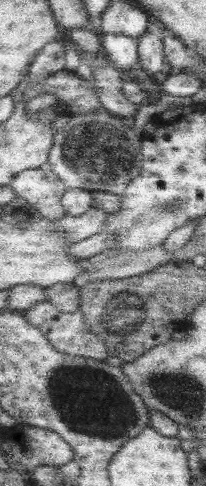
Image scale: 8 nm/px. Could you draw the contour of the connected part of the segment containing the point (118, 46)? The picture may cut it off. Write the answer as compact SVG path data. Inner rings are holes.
M100 35L100 53L118 71L134 71L138 65L138 41L122 35Z

